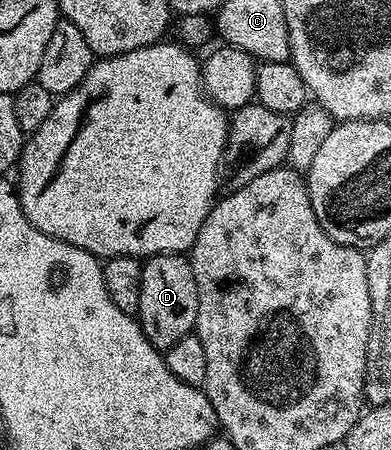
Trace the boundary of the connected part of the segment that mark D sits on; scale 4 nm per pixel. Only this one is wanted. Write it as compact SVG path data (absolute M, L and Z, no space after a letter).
M152 254L143 262L141 272L141 304L137 321L145 332L149 344L153 344L161 352L167 351L177 340L192 333L197 320L197 280L193 280L193 268L183 254Z

